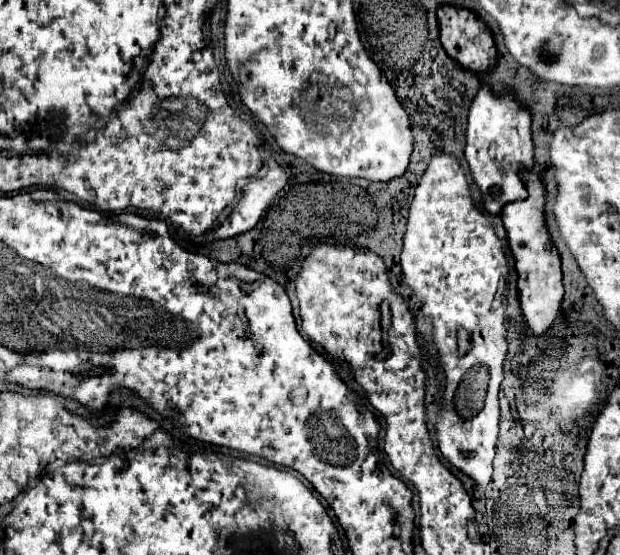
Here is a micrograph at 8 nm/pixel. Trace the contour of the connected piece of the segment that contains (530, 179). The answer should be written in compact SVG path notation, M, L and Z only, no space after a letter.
M534 171L524 173L524 185L526 185L528 197L524 201L508 203L502 209L500 217L504 221L504 229L508 235L508 247L516 261L518 301L520 301L520 311L526 319L526 333L532 339L538 339L554 325L554 321L560 313L564 287L562 287L560 257L558 257L558 251L552 245L548 229L544 225L544 187L542 187L540 175Z

